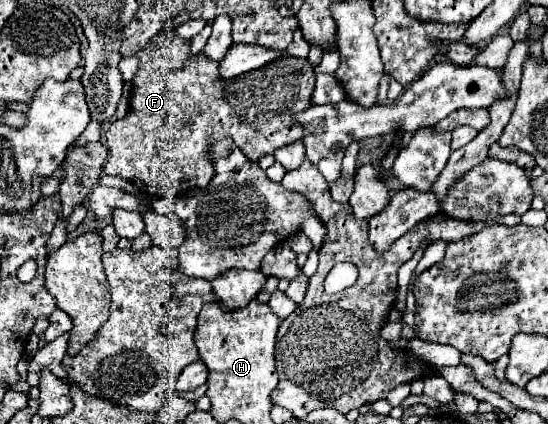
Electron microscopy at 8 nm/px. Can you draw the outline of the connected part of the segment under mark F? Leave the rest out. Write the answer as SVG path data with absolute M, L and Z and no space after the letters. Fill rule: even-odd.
M164 29L158 37L152 39L146 49L138 51L138 61L140 65L132 81L132 99L128 113L124 119L116 119L114 123L110 123L104 133L108 147L104 173L134 183L148 199L182 195L188 187L206 187L214 177L208 149L208 139L214 133L230 135L240 151L248 157L248 161L258 161L264 155L272 155L282 145L286 147L290 143L302 141L304 137L304 127L300 123L294 123L292 117L312 105L316 73L314 65L308 59L292 55L278 57L278 61L274 59L260 69L226 81L216 75L214 61L208 61L200 53L190 55L188 43L178 37L176 29Z

